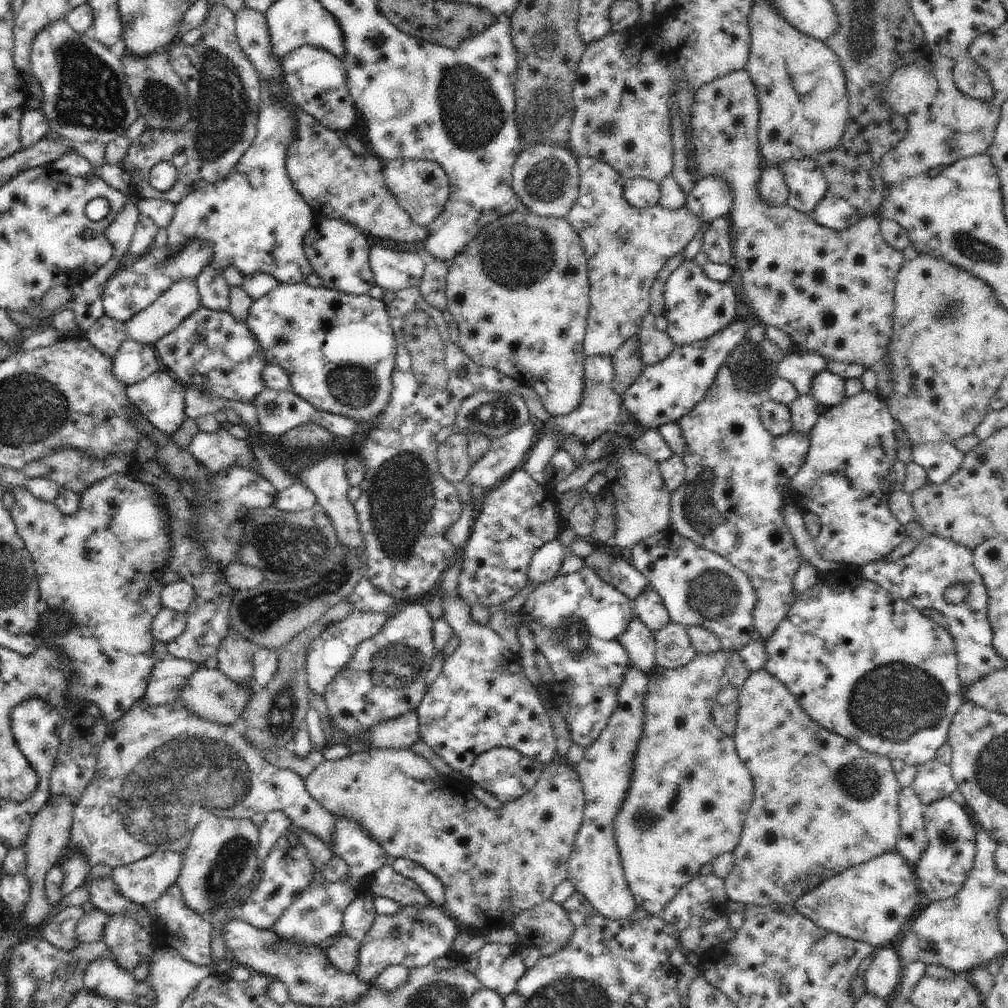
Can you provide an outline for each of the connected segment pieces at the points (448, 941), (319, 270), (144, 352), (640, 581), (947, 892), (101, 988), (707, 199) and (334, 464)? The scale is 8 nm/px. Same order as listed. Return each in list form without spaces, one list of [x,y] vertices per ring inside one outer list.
[[[405,906],[402,912],[394,916],[379,914],[374,919],[366,936],[360,940],[358,966],[352,970],[362,982],[371,985],[379,974],[392,965],[414,968],[426,966],[432,960],[444,956],[451,951],[452,942],[461,927],[456,926],[452,918],[448,918],[437,906]]]
[[[322,220],[310,227],[303,238],[303,247],[312,272],[322,280],[322,287],[351,295],[365,295],[375,285],[369,262],[368,238],[354,224],[344,220]]]
[[[126,339],[114,354],[111,369],[116,380],[127,387],[152,376],[158,368],[158,357],[152,345]]]
[[[606,549],[602,552],[593,550],[584,558],[584,566],[596,570],[600,580],[612,584],[632,602],[650,585],[648,577],[638,572],[628,560],[612,556]]]
[[[950,797],[927,806],[924,816],[928,848],[914,869],[919,890],[928,900],[936,902],[954,897],[964,885],[975,857],[978,825],[966,807]]]
[[[96,958],[90,962],[83,974],[83,983],[86,990],[98,996],[135,1006],[139,998],[154,990],[147,980],[136,982],[134,975],[122,970],[113,958]]]
[[[708,176],[695,183],[693,190],[687,194],[686,204],[702,224],[712,224],[718,218],[727,216],[732,206],[732,188],[724,184],[720,176]]]
[[[334,451],[333,454],[326,454],[318,459],[318,462],[310,464],[310,468],[304,468],[304,472],[300,472],[300,480],[311,491],[320,506],[326,511],[326,514],[332,519],[333,526],[338,535],[338,540],[348,548],[348,550],[358,550],[360,544],[364,545],[362,534],[360,534],[360,522],[358,522],[355,507],[348,498],[348,490],[350,485],[346,474],[347,457],[342,453]]]

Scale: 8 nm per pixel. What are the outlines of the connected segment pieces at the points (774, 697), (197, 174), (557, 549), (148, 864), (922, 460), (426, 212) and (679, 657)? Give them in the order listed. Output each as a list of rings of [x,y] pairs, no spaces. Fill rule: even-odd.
[[[765,668],[758,670],[748,677],[744,686],[740,689],[740,696],[737,698],[739,708],[736,728],[732,735],[734,744],[739,754],[740,760],[748,767],[754,781],[754,798],[746,814],[746,820],[740,835],[740,842],[733,850],[734,868],[726,877],[726,896],[732,902],[742,902],[746,907],[764,907],[770,904],[793,905],[810,890],[814,890],[825,880],[830,880],[833,876],[848,870],[850,867],[869,861],[885,852],[895,850],[896,843],[900,838],[900,812],[899,800],[901,786],[897,781],[897,774],[892,769],[892,761],[886,756],[874,754],[867,750],[862,750],[856,742],[848,740],[834,732],[822,728],[820,724],[814,722],[807,712],[800,707],[798,700],[790,694],[790,690]]]
[[[216,4],[208,12],[200,42],[192,46],[180,43],[168,52],[174,72],[188,87],[190,120],[180,132],[154,132],[148,128],[138,138],[138,144],[136,140],[131,143],[126,158],[117,163],[132,176],[135,194],[141,199],[160,199],[176,205],[194,190],[224,180],[257,135],[261,80],[240,48],[235,22],[236,16],[228,7]],[[162,161],[172,162],[177,170],[176,184],[168,192],[154,190],[148,180],[149,170]]]
[[[552,540],[536,551],[528,566],[528,582],[540,586],[558,577],[567,549],[560,540]]]
[[[156,851],[132,864],[113,868],[112,880],[124,898],[146,908],[176,882],[181,866],[181,853]]]
[[[927,442],[911,449],[912,463],[922,466],[929,482],[934,484],[947,482],[964,462],[965,454],[951,442]]]
[[[398,159],[385,163],[382,169],[386,186],[401,206],[408,212],[412,222],[427,228],[444,210],[449,198],[449,178],[441,164],[418,159]]]
[[[668,622],[662,630],[655,633],[658,666],[665,669],[677,669],[694,660],[696,649],[692,646],[687,627]]]

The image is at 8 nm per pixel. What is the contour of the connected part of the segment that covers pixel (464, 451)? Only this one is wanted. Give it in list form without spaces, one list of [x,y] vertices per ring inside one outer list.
[[[453,433],[444,444],[438,446],[440,474],[455,486],[467,478],[472,466],[468,446],[465,433]]]

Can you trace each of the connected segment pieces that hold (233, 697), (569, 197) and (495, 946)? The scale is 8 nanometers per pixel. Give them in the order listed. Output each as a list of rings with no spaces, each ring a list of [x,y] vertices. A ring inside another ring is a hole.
[[[201,666],[192,676],[188,677],[186,684],[180,688],[178,700],[190,712],[198,714],[204,720],[210,720],[210,722],[216,724],[232,725],[240,717],[240,714],[244,712],[247,702],[256,691],[256,684],[246,688],[246,686],[240,686],[234,680],[230,680],[228,676],[217,668],[207,669],[205,666]]]
[[[550,143],[524,146],[513,164],[512,188],[525,210],[544,218],[566,218],[579,196],[577,156],[567,145]]]
[[[485,943],[477,952],[476,978],[503,997],[514,992],[526,966],[515,944]]]

